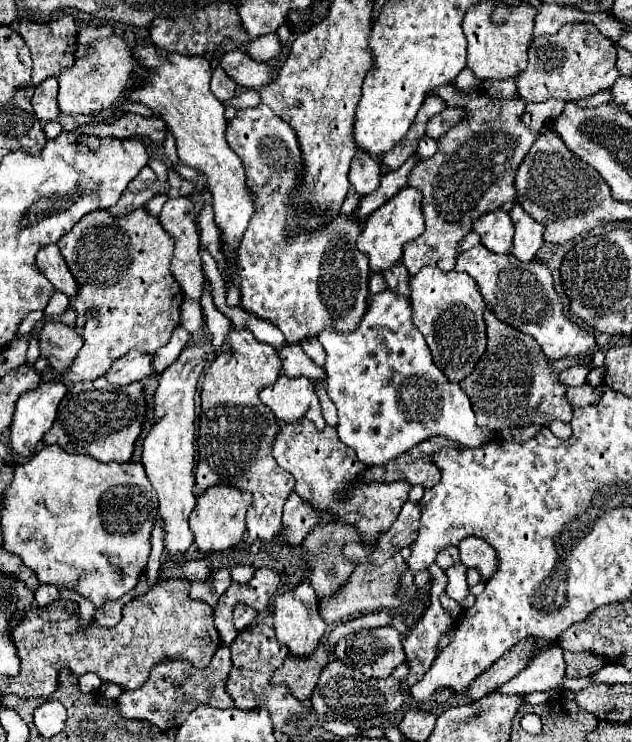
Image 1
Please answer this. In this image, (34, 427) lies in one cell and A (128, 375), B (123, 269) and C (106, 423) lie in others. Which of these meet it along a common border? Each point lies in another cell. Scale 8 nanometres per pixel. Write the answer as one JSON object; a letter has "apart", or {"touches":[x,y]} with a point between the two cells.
{"A":"apart","B":{"touches":[62,381]},"C":{"touches":[55,416]}}

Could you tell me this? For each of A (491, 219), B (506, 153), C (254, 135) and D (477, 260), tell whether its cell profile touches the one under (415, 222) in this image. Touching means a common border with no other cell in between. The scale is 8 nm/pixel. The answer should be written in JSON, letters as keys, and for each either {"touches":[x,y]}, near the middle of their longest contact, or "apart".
{"A":"apart","B":{"touches":[422,214]},"C":{"touches":[360,251]},"D":"apart"}

